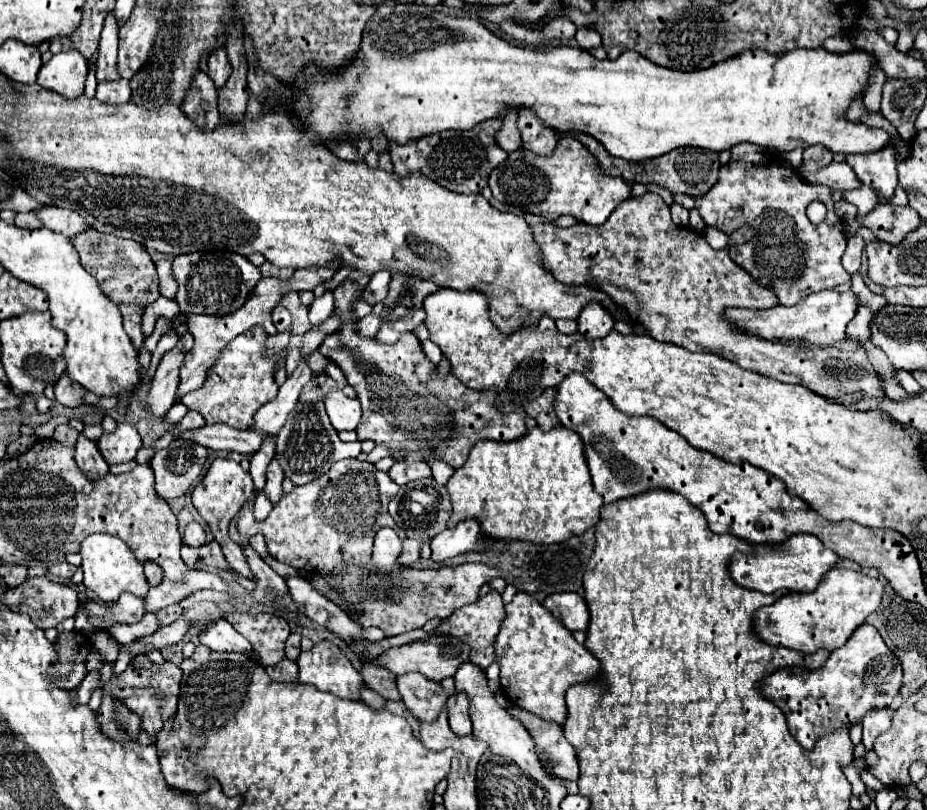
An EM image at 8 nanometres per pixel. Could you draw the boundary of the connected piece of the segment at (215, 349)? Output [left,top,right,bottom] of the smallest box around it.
[177,279,287,397]

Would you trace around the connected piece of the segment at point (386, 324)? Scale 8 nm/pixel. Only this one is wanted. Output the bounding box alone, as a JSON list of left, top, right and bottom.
[375,275,439,345]

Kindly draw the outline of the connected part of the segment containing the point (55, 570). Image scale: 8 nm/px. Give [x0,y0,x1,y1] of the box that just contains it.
[49,563,77,579]

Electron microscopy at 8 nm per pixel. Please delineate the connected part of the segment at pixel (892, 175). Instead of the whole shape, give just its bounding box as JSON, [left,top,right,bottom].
[847,145,897,201]

